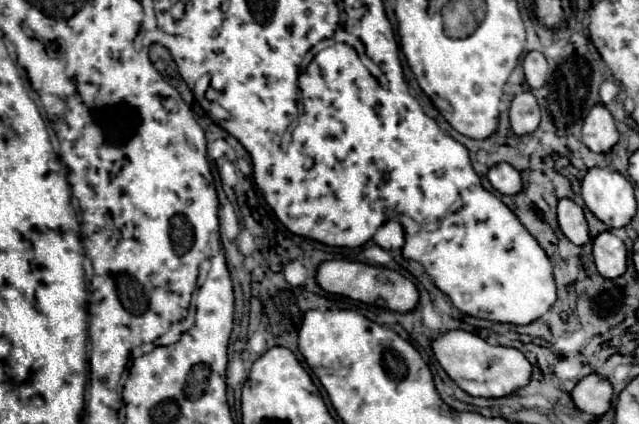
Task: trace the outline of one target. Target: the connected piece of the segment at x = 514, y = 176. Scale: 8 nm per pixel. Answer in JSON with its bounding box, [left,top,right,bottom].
[489,163,521,195]

